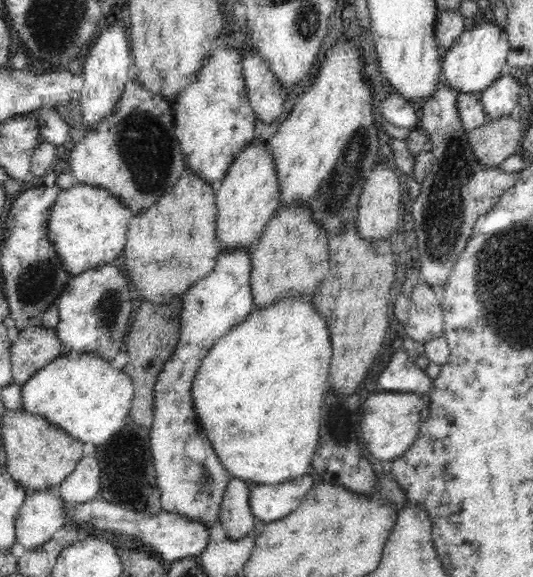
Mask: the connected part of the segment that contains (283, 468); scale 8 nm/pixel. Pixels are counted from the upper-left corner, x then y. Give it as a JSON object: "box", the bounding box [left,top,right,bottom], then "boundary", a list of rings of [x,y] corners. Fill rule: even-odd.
{"box":[191,296,332,485],"boundary":[[[286,296],[266,308],[252,310],[240,324],[233,326],[229,332],[216,341],[201,360],[199,369],[194,375],[191,384],[191,395],[194,403],[194,412],[201,426],[201,430],[210,440],[212,448],[216,451],[219,461],[227,470],[231,478],[240,478],[250,484],[277,485],[281,482],[291,481],[304,476],[308,472],[314,451],[319,443],[321,425],[321,408],[329,390],[329,370],[332,356],[330,331],[326,319],[315,310],[312,298],[303,296]]]}

